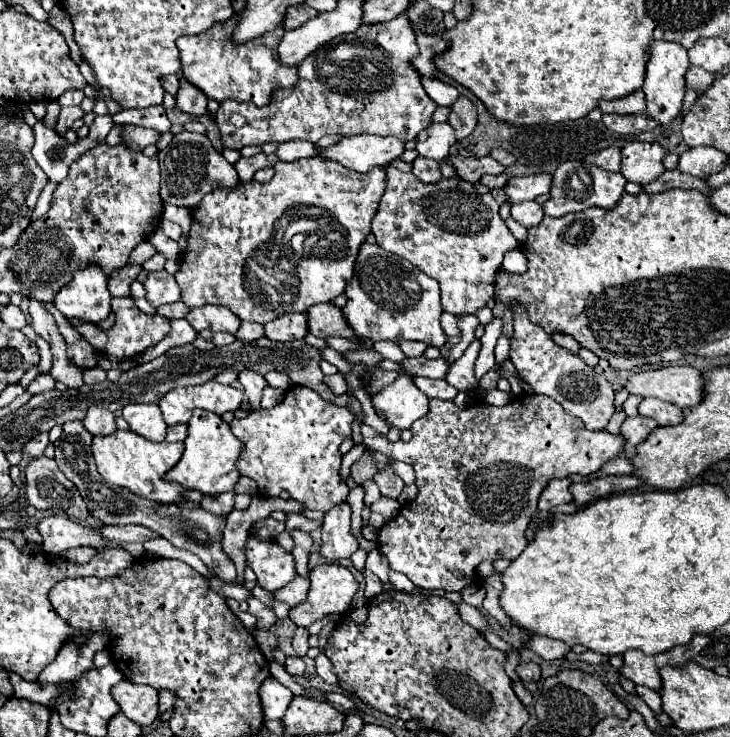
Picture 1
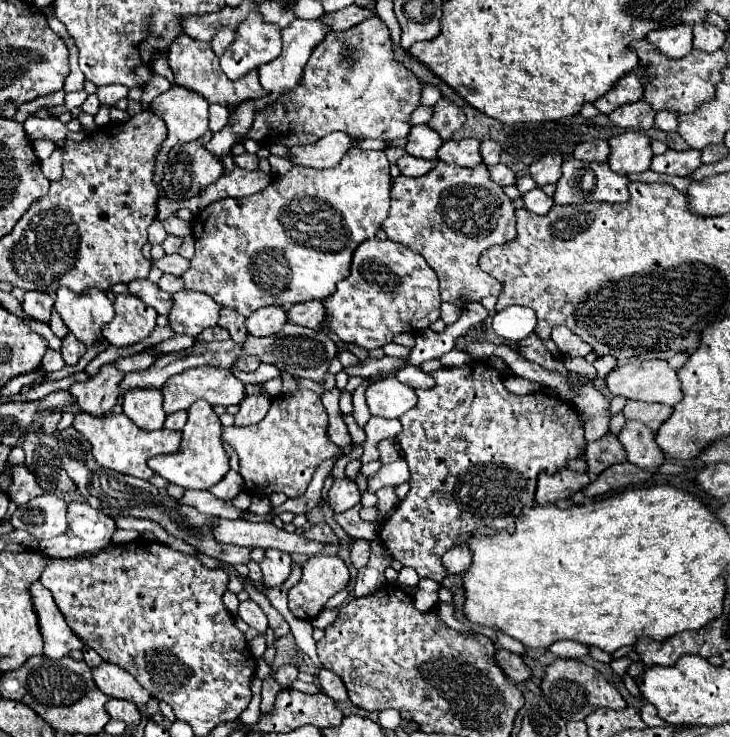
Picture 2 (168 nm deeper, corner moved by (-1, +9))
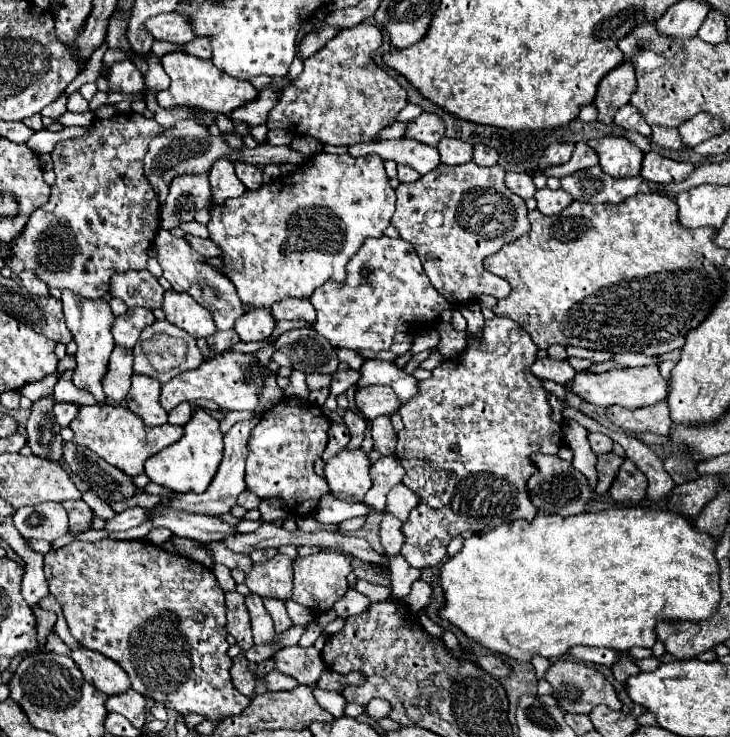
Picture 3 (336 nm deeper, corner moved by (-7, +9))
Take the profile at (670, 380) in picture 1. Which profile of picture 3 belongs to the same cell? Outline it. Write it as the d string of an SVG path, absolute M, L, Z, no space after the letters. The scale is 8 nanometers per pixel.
M637 367L637 369L613 369L605 373L591 373L583 371L577 373L571 381L571 391L587 403L597 407L611 407L621 405L625 409L639 409L645 405L655 405L657 401L667 397L667 383L659 375L659 367Z

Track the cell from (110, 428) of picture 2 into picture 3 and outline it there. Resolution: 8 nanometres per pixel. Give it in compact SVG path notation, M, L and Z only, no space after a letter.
M95 403L91 407L79 407L79 415L71 421L69 425L73 429L73 443L91 449L97 453L101 459L105 459L109 465L119 467L123 473L129 477L143 473L143 463L147 457L159 453L161 449L173 445L183 437L183 427L179 425L157 425L157 427L147 427L133 411L121 405L105 405L105 403Z

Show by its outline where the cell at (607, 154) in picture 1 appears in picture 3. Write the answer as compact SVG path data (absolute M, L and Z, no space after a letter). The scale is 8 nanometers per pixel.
M575 143L575 151L571 155L571 159L563 165L557 165L557 167L551 167L551 169L537 169L537 173L543 173L545 177L567 177L567 175L573 175L575 171L581 171L581 169L587 169L587 167L593 167L597 165L599 159L595 155L595 151L585 143Z

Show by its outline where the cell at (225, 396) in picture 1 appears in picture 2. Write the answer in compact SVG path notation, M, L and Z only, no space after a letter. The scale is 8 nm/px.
M195 367L169 377L167 383L161 387L161 393L163 393L163 411L169 415L177 411L187 411L199 399L205 399L211 405L225 405L225 407L239 405L243 401L243 383L237 377L233 377L233 373L227 369Z

